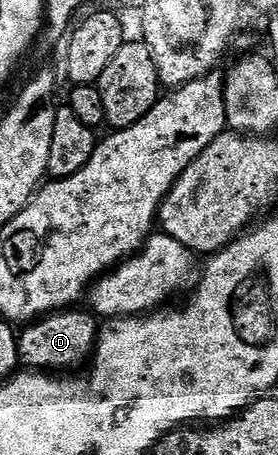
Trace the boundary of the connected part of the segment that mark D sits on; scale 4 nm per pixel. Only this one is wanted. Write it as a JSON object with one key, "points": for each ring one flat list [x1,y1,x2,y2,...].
{"points":[[69,307,55,313,47,313,19,330,16,342,20,352,20,364,32,371,60,371,72,369,91,358,98,336,98,321,87,308]]}

